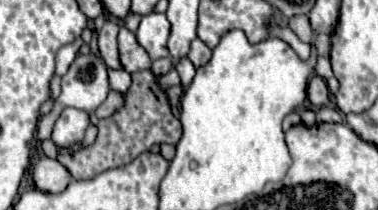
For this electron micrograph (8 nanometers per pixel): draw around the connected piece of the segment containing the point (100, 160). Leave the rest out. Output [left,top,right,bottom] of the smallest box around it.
[57,70,181,180]

